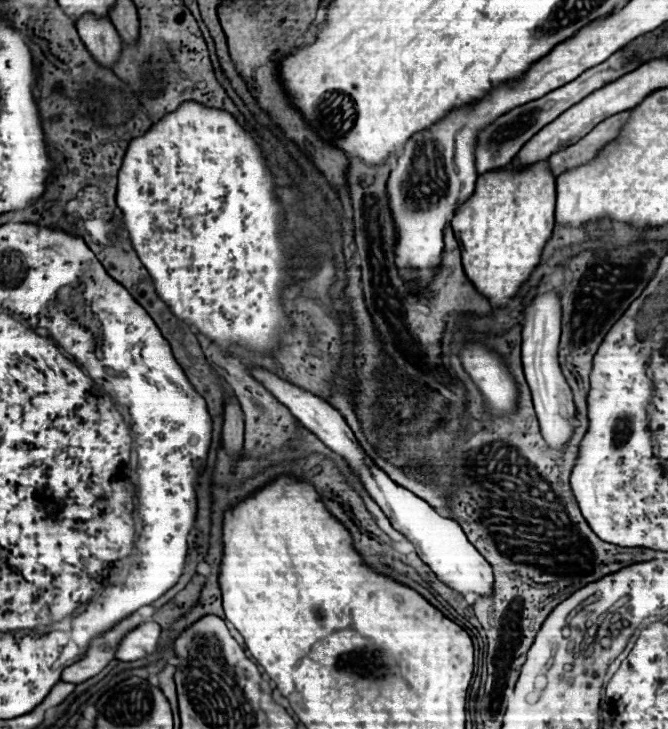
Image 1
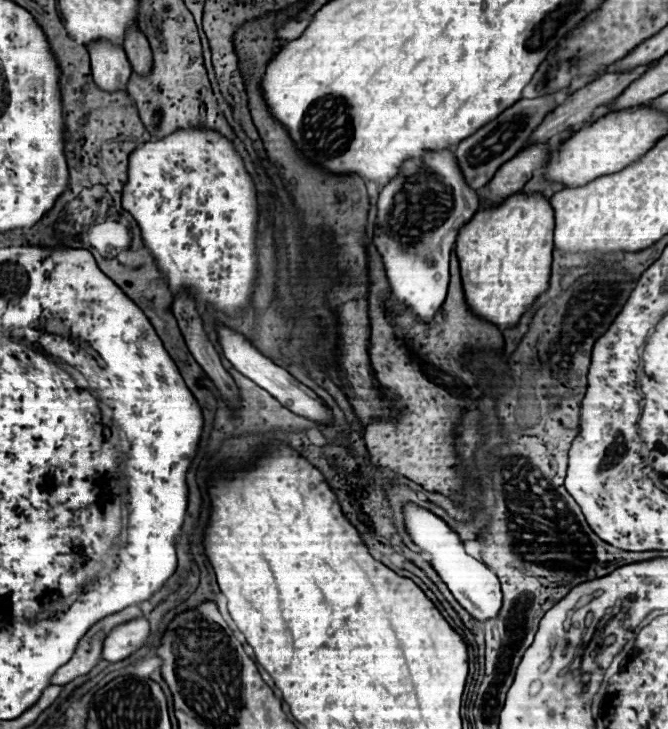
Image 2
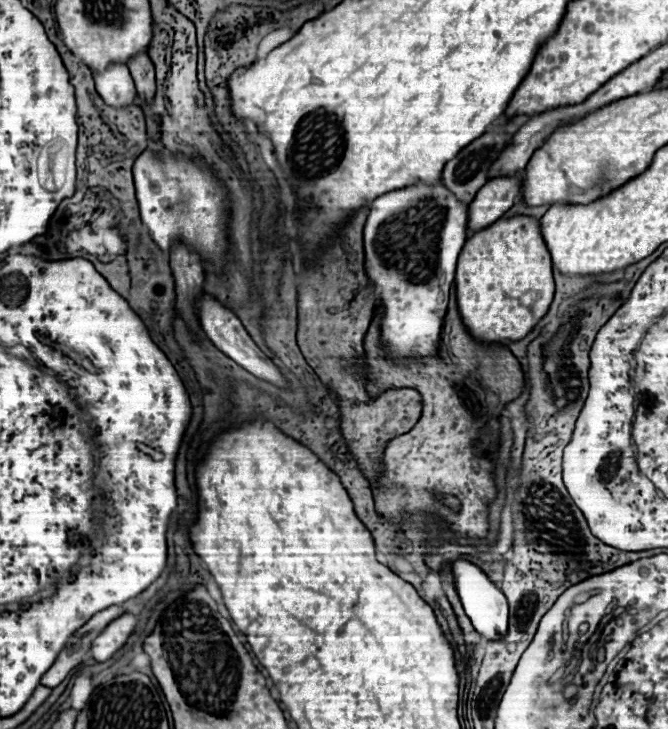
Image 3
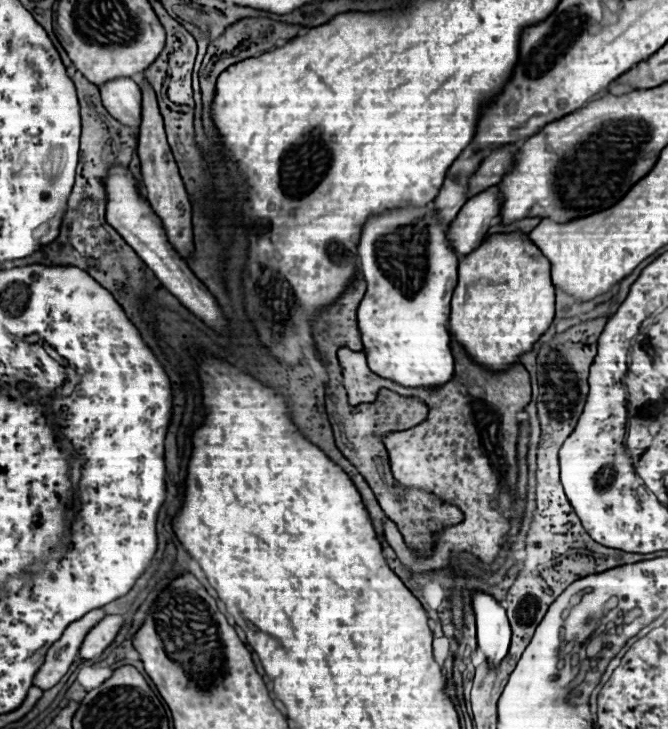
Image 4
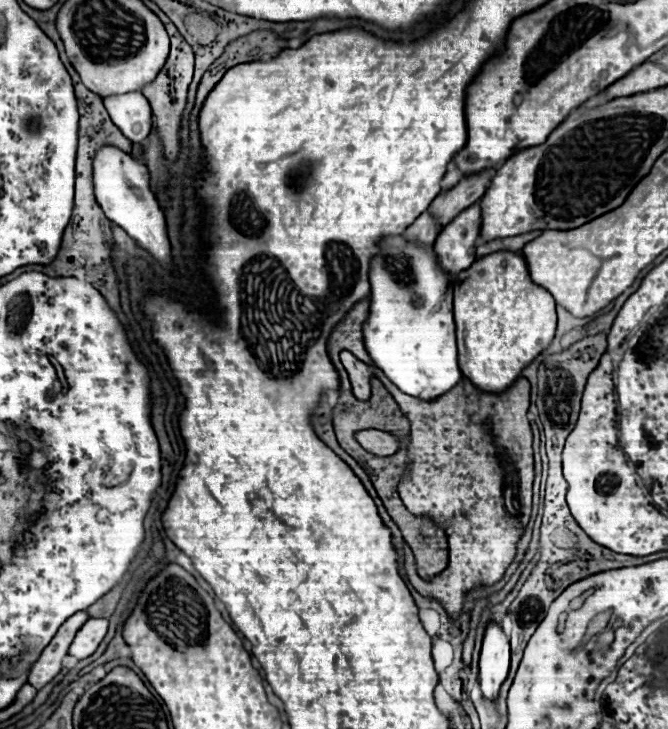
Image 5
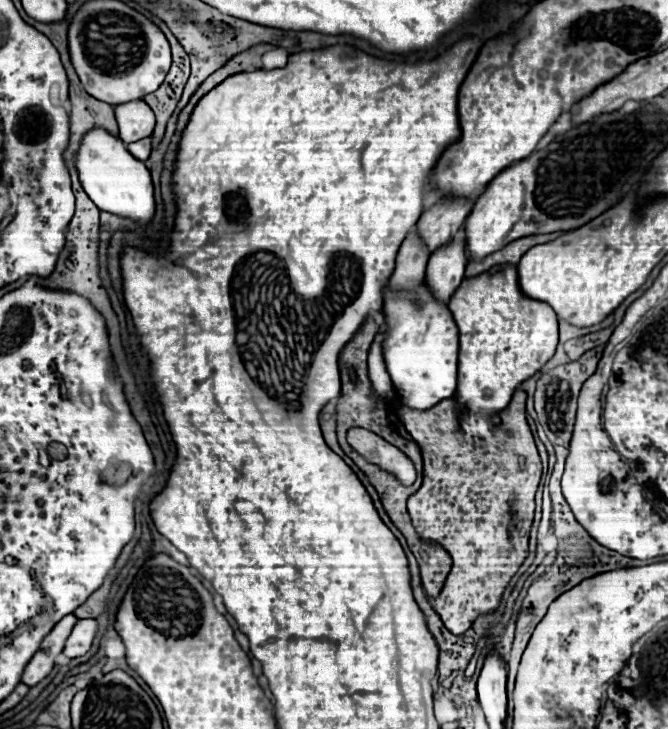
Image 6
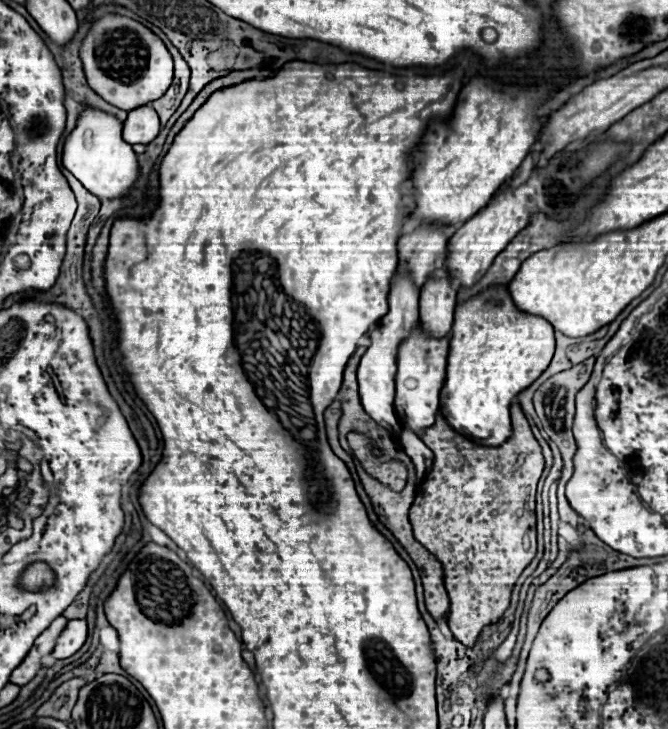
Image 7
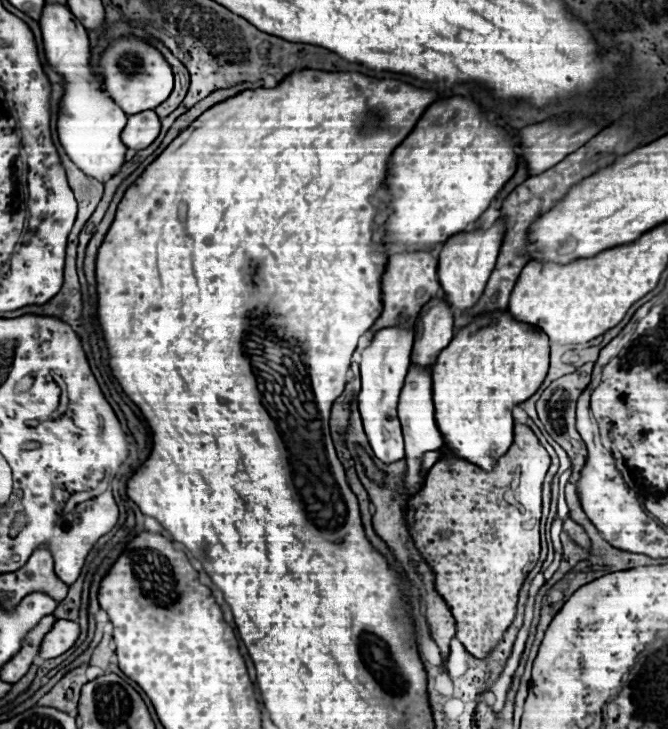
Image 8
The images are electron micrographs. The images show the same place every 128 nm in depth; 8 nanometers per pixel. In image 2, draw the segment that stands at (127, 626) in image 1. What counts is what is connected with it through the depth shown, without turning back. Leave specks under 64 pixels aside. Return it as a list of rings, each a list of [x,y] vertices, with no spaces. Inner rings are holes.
[[[130,606],[128,610],[120,610],[120,614],[110,614],[108,618],[102,618],[100,622],[96,622],[96,626],[90,626],[88,634],[84,634],[84,638],[78,642],[76,654],[64,666],[60,666],[60,670],[56,670],[56,674],[52,676],[52,684],[62,686],[62,684],[74,680],[76,676],[88,674],[102,658],[102,644],[104,644],[104,638],[108,636],[108,632],[116,624],[128,622],[138,616],[142,616],[140,608]]]

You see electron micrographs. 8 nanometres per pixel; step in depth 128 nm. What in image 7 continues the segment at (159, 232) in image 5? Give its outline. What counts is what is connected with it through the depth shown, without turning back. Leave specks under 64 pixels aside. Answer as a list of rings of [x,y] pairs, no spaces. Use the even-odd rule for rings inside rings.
[[[86,106],[76,120],[76,128],[64,140],[64,168],[68,168],[92,194],[102,200],[124,196],[132,188],[138,174],[136,152],[122,140],[122,126],[124,122],[114,114],[104,114],[102,110]]]

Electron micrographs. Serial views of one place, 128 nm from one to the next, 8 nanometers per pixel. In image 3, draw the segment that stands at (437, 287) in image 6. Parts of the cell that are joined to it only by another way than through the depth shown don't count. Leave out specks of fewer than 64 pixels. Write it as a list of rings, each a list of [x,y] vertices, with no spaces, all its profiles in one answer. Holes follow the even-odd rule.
[[[520,172],[512,178],[494,178],[486,182],[468,204],[468,236],[496,222],[520,194]]]

